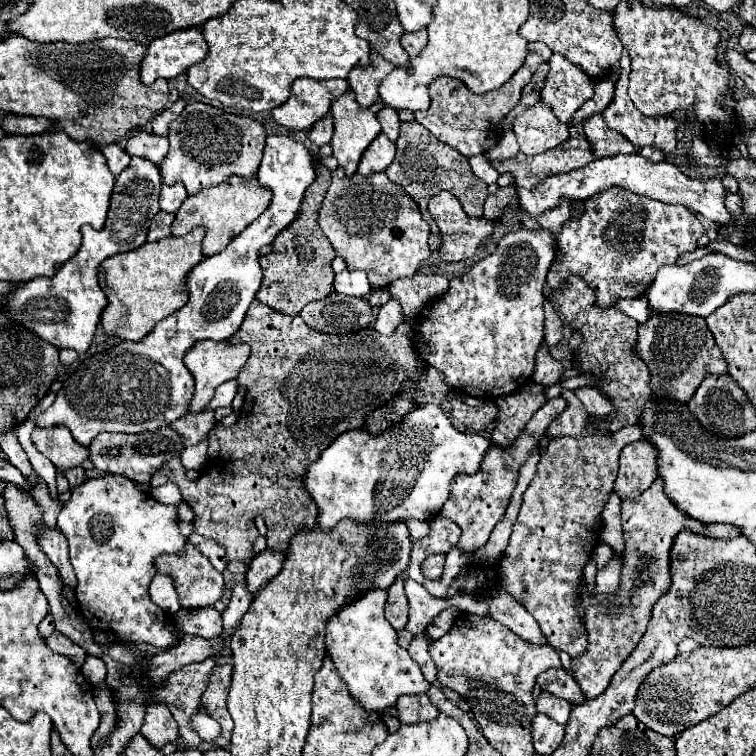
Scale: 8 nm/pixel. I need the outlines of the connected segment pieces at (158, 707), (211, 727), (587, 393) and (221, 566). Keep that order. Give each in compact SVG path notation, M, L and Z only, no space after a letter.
M153 702L147 706L145 724L141 728L141 734L155 744L157 748L163 748L167 742L175 742L179 736L179 726L175 718L171 716L169 708L161 702Z
M203 712L193 714L189 724L191 724L191 728L201 736L201 740L205 740L205 742L213 742L213 740L219 736L219 732L221 732L219 724L217 724L215 720L211 720L211 716L207 716L207 714L203 714Z
M587 386L587 388L577 388L575 390L577 398L583 402L585 410L593 416L609 416L611 414L611 400L607 400L607 396L599 396L599 392L595 392L595 388Z
M191 534L191 536L189 536L189 542L195 544L195 546L199 546L199 550L211 560L211 564L213 564L219 572L225 570L225 566L227 566L225 548L223 548L219 542L215 542L215 540L211 540L211 538L203 538L203 536L199 536L199 534Z

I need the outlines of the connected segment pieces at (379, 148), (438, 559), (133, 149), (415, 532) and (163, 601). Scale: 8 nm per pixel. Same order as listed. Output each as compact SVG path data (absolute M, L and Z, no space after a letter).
M379 134L367 146L357 172L363 176L375 174L375 172L385 172L385 168L393 162L393 156L395 156L395 144L385 134Z
M433 554L429 558L423 560L423 574L425 578L431 578L431 580L439 580L441 574L443 574L443 564L445 564L445 554Z
M135 132L127 140L125 150L129 156L139 156L139 158L151 160L155 166L161 166L163 158L167 156L169 142L167 142L167 138L161 138L161 136L149 134L149 132Z
M409 518L409 520L407 520L407 526L409 526L409 530L411 530L411 538L413 538L413 540L419 540L419 538L423 538L423 536L429 534L429 524L427 524L425 520Z
M167 576L153 578L149 586L149 598L155 606L159 606L167 614L175 614L179 610L175 588L171 588L171 580L167 580Z

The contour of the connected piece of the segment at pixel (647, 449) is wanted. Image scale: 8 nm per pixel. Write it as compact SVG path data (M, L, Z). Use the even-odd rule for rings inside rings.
M639 440L635 444L627 444L619 458L619 476L615 480L613 492L621 500L639 498L657 478L657 452L647 444L647 440Z

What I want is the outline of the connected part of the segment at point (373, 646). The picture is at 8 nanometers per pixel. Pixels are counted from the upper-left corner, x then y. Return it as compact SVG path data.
M371 590L363 596L363 612L353 616L353 606L341 608L337 616L327 622L327 650L349 686L351 696L363 708L373 712L383 712L387 706L393 706L403 694L425 694L429 682L423 678L419 664L397 644L397 632L385 620L383 606L387 600L385 590Z

